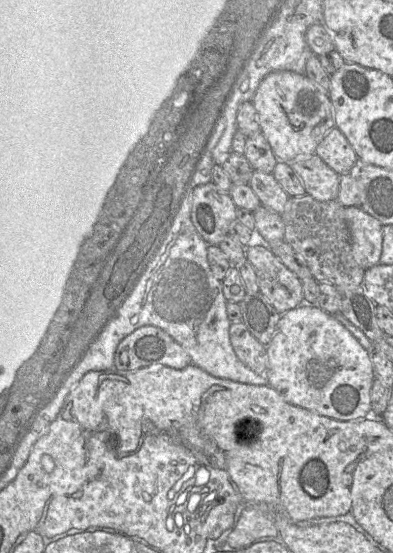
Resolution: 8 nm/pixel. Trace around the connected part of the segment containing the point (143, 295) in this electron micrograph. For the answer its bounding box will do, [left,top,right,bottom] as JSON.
[40,147,268,414]

